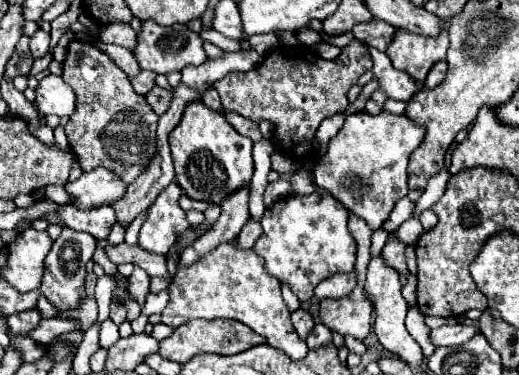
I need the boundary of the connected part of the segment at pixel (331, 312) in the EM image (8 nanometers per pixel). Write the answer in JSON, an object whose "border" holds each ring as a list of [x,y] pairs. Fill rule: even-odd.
{"border":[[[357,281],[355,289],[347,297],[323,299],[319,313],[323,325],[341,335],[351,335],[363,341],[371,331],[373,305],[367,299],[361,281]]]}

